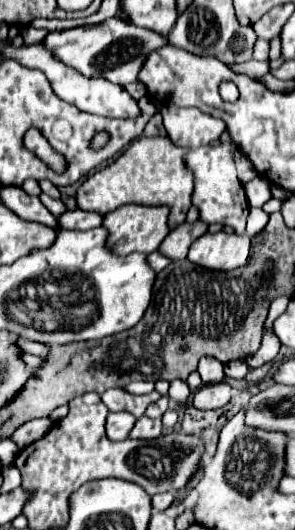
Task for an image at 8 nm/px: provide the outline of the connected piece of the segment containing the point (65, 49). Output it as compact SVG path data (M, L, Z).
M112 17L110 21L104 21L100 25L86 25L68 31L52 31L44 39L44 43L50 51L54 51L56 57L60 57L62 63L74 65L74 69L78 69L82 75L104 77L112 83L128 85L138 79L138 73L146 57L152 51L168 45L168 37L150 29L136 27L128 21L122 21L120 17Z

